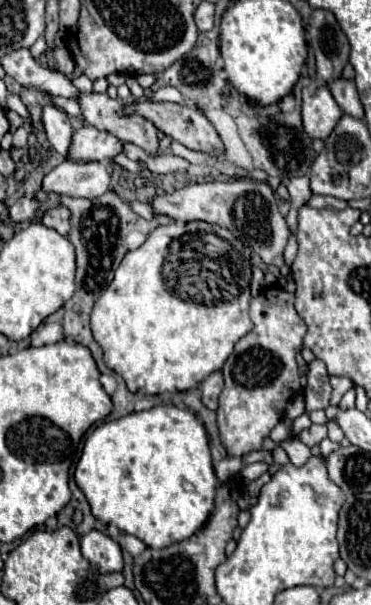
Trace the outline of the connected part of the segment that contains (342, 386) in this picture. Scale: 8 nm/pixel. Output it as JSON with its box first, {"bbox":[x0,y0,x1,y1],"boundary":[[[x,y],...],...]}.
{"bbox":[330,376,354,406],"boundary":[[[330,376],[330,384],[332,384],[332,398],[330,398],[332,406],[336,406],[340,402],[342,394],[354,386],[350,380],[344,380],[340,376]]]}

